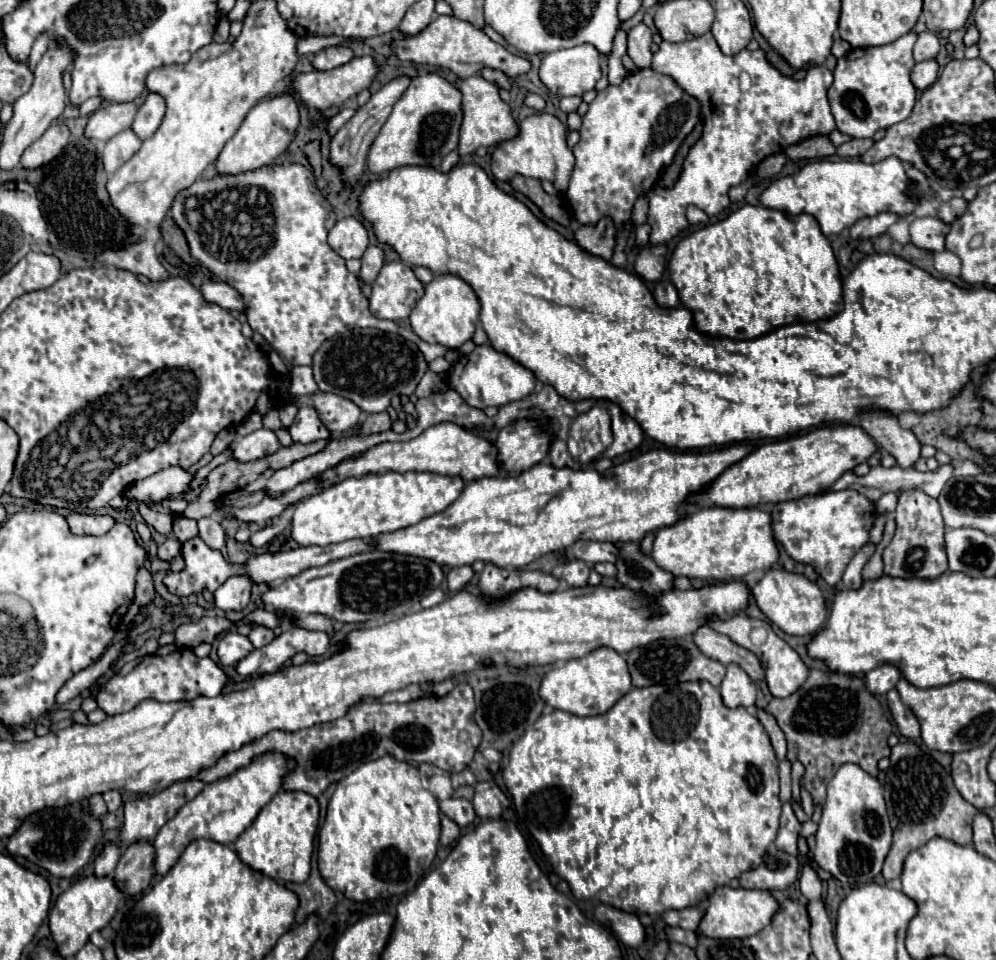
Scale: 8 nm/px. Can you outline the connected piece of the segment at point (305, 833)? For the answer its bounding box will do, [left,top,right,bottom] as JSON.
[236,791,318,883]

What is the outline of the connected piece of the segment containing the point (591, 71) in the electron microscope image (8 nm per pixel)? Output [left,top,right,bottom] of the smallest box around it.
[540,43,600,97]

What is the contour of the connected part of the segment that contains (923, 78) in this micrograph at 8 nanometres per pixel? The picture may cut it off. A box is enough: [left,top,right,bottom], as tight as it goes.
[910,59,938,91]

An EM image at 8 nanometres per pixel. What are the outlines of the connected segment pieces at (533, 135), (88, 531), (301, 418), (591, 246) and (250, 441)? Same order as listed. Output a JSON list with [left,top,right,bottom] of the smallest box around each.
[[490,113,574,193],[66,513,114,535],[288,407,314,443],[576,217,616,261],[234,429,280,463]]

